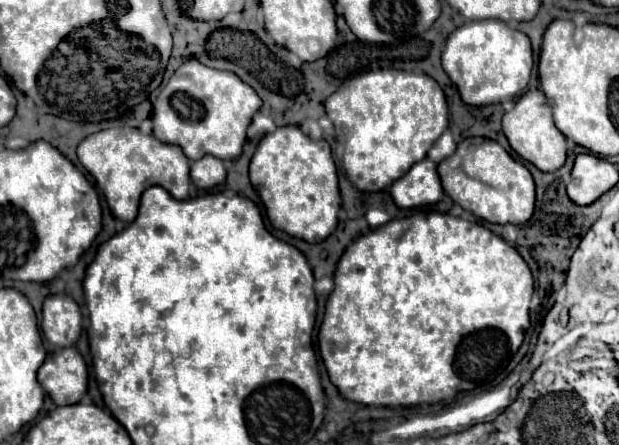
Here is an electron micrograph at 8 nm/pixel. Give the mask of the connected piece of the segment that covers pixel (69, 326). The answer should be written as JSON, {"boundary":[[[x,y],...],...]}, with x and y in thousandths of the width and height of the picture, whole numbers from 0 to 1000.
{"boundary":[[[78,663],[68,690],[71,757],[94,780],[116,780],[132,744],[132,708],[110,663]]]}

